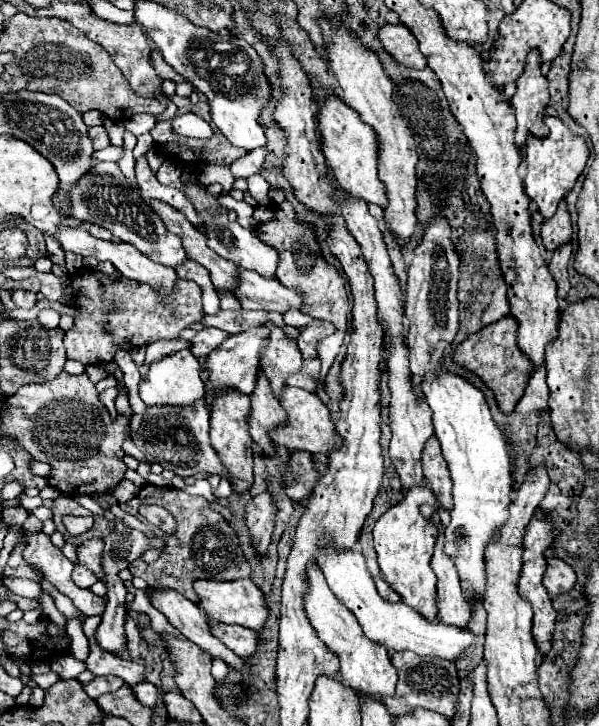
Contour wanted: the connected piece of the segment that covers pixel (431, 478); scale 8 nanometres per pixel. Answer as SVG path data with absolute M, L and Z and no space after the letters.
M431 437L427 441L427 447L423 451L423 471L425 471L425 479L431 487L431 491L437 495L439 505L443 511L451 511L453 507L453 499L451 499L451 475L447 469L447 463L441 455L441 447L439 441L435 437Z

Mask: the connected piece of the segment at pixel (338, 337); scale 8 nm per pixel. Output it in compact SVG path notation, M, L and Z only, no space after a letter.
M283 201L281 205L275 207L275 219L269 223L261 223L257 227L257 237L267 243L269 247L273 247L279 257L279 269L277 269L277 279L289 287L295 289L301 299L301 313L319 319L319 321L331 321L335 325L335 333L329 335L327 339L317 341L317 355L321 361L321 377L319 377L319 385L323 385L325 375L329 371L329 367L335 361L335 355L343 343L343 337L347 333L347 313L349 313L349 295L347 295L347 283L345 279L331 267L327 265L327 261L321 257L319 253L319 243L317 237L313 233L313 229L297 223L295 213L291 209L291 205L287 201Z

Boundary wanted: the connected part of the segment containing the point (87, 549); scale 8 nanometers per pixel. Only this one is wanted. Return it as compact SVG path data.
M95 537L77 547L79 565L91 569L97 577L101 577L101 551L103 551L103 539Z

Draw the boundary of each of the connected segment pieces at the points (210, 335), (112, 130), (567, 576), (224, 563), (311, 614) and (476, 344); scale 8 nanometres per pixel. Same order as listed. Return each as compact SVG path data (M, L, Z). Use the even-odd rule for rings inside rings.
M205 327L201 331L197 331L197 335L189 341L189 351L197 357L197 359L205 359L205 355L209 355L219 343L223 343L223 339L227 339L229 333L215 329L215 327Z
M105 119L105 121L103 121L103 125L105 125L107 133L109 133L111 145L115 145L115 147L121 147L121 145L123 145L123 131L125 131L123 123L115 123L113 119Z
M547 557L547 571L543 575L543 587L549 597L557 597L561 593L571 591L575 585L575 571L557 557Z
M147 485L139 489L137 497L127 505L139 507L141 503L157 503L165 507L177 521L177 531L171 537L165 537L167 547L159 559L143 565L129 565L131 573L145 579L149 585L165 585L195 603L195 591L191 591L191 583L195 579L243 579L249 577L249 563L243 553L239 553L239 539L235 531L227 525L223 515L209 507L205 497L191 497L175 487L155 487Z
M315 561L307 565L307 591L303 595L303 607L319 639L327 645L329 651L333 651L339 657L339 665L341 665L339 675L351 689L367 693L367 695L393 695L395 693L397 671L395 667L391 667L387 649L363 635L351 611L347 611L347 607L343 607L339 599L331 595L331 589L327 587L323 573L319 571L319 565Z
M507 315L483 327L481 331L469 335L463 343L459 343L459 347L453 353L453 361L457 365L475 373L495 393L495 401L499 409L507 415L513 413L531 377L531 363L527 363L527 359L519 355L519 347L515 347L515 331L517 331L517 323L515 319L511 319L511 315Z

